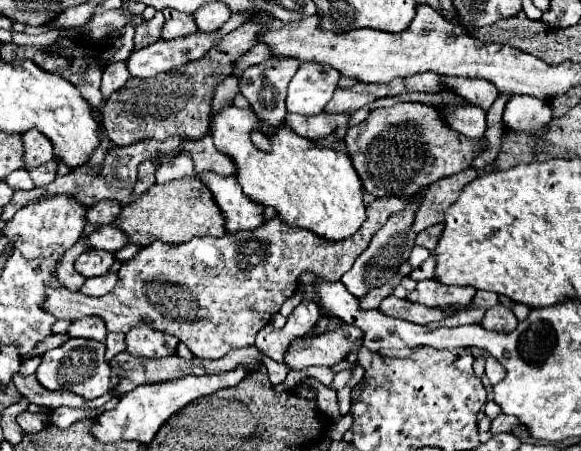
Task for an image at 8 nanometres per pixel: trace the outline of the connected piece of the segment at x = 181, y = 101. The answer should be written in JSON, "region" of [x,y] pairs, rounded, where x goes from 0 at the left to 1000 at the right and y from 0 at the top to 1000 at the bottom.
{"region":[[[425,49],[394,75],[391,89],[411,84],[411,98],[404,98],[411,106],[394,102],[387,129],[336,133],[260,177],[222,173],[219,186],[205,195],[205,204],[194,204],[170,239],[170,262],[177,262],[188,310],[198,324],[222,324],[250,306],[284,310],[291,302],[322,302],[325,310],[346,310],[349,302],[356,302],[363,208],[370,200],[370,186],[401,164],[401,133],[442,98],[439,80],[446,80],[446,49]]]}

